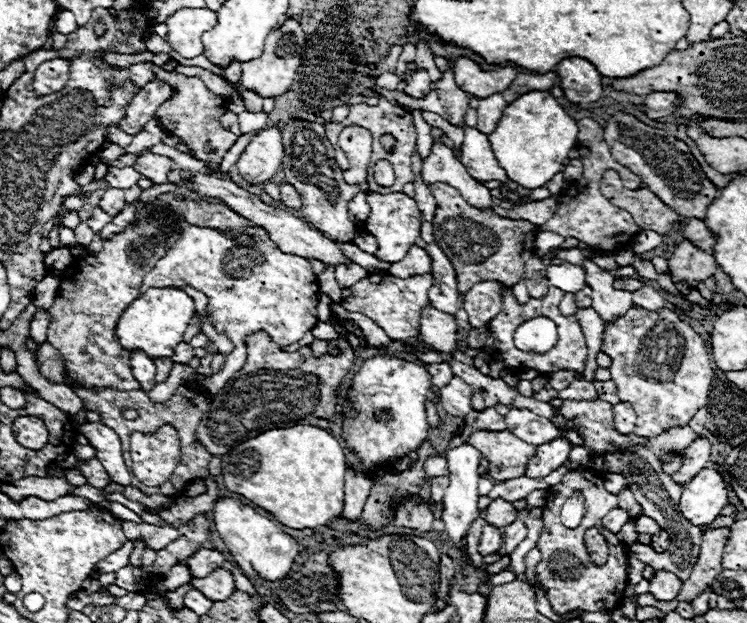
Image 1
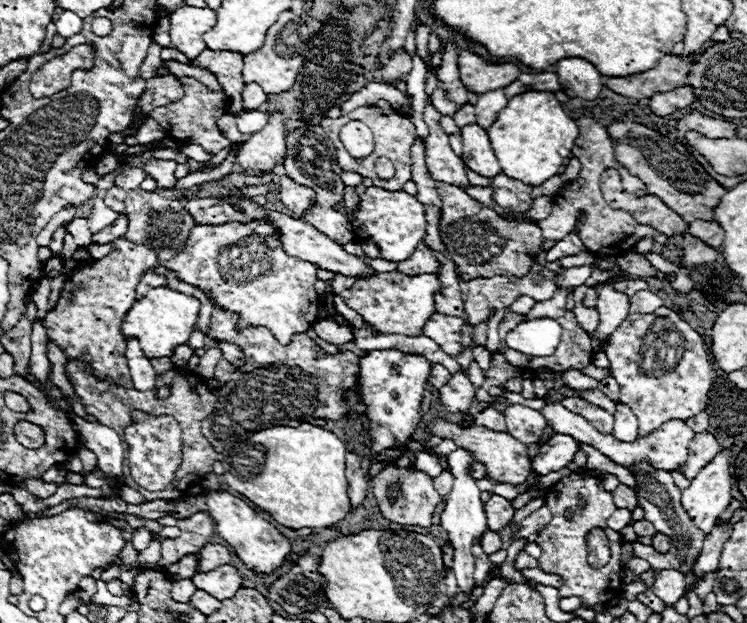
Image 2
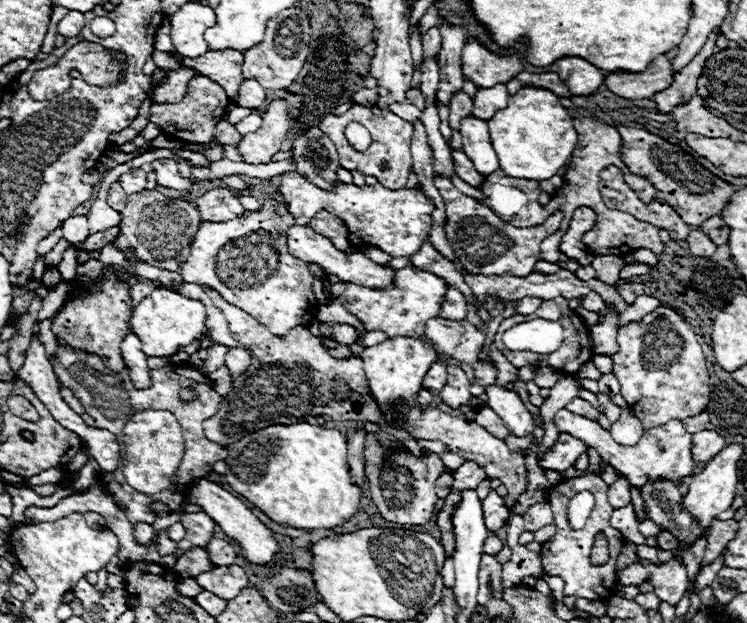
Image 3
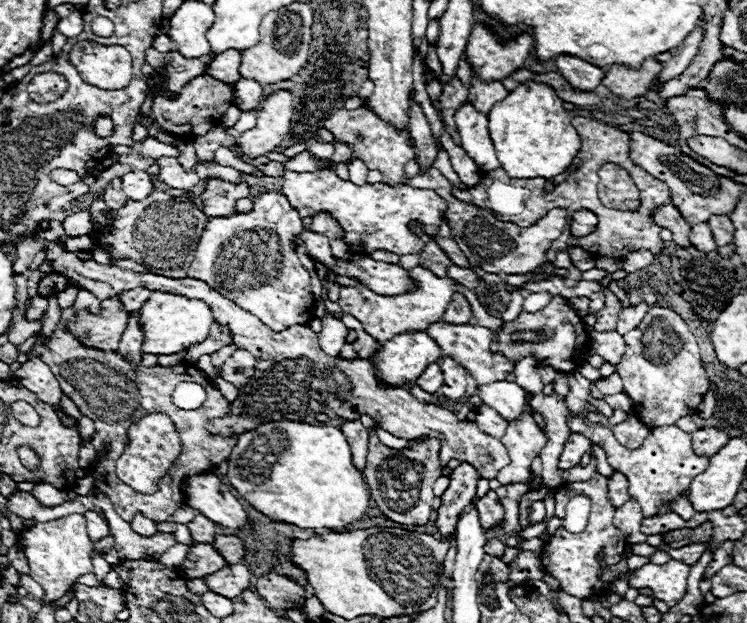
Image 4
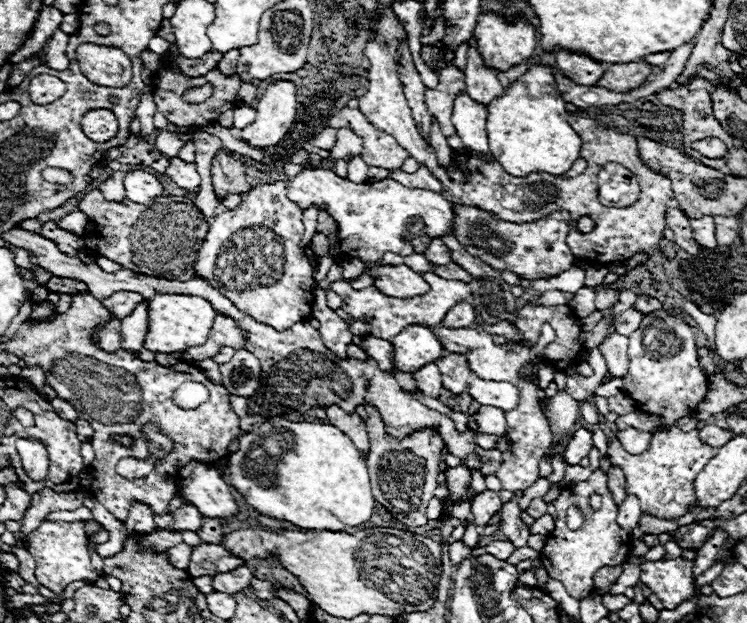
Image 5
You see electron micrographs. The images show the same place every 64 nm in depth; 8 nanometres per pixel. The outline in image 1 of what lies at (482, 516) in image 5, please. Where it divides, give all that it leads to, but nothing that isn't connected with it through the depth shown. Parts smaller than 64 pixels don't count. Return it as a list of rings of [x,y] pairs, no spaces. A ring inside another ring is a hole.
[[[492,500],[490,506],[486,508],[486,522],[496,526],[496,528],[504,528],[510,522],[514,522],[518,518],[518,510],[506,502],[506,500]]]

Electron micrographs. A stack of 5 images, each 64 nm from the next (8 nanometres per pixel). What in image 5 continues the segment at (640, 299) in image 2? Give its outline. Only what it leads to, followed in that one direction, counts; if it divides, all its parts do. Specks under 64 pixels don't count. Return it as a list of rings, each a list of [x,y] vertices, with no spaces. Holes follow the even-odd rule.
[[[628,308],[626,312],[622,312],[614,326],[616,326],[616,332],[620,332],[622,336],[628,336],[630,332],[634,332],[638,326],[640,326],[640,320],[642,320],[642,312],[634,310],[634,308]]]

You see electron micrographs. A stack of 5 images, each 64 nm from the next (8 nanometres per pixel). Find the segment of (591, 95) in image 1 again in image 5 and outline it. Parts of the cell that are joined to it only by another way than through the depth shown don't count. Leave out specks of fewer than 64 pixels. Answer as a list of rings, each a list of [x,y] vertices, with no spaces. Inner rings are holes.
[[[570,50],[556,52],[556,66],[574,82],[580,82],[580,86],[596,86],[606,70],[606,66],[602,66],[600,62],[594,62],[592,58]]]

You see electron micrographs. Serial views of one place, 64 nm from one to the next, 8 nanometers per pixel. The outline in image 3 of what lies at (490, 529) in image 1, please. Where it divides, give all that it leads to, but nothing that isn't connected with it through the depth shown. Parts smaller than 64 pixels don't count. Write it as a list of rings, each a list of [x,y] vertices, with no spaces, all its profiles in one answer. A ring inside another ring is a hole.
[[[490,534],[490,538],[486,538],[486,542],[484,542],[484,546],[482,546],[482,550],[486,552],[486,554],[498,554],[500,550],[502,550],[502,540],[496,536],[496,534]]]

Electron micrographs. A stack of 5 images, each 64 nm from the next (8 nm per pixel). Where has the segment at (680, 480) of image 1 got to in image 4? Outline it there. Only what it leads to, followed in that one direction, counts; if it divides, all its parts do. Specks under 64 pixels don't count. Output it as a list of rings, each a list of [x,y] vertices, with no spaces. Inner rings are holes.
[[[702,428],[696,430],[692,434],[692,442],[694,442],[694,450],[696,454],[704,454],[704,456],[712,456],[716,454],[720,448],[724,448],[728,444],[728,436],[716,428]]]

